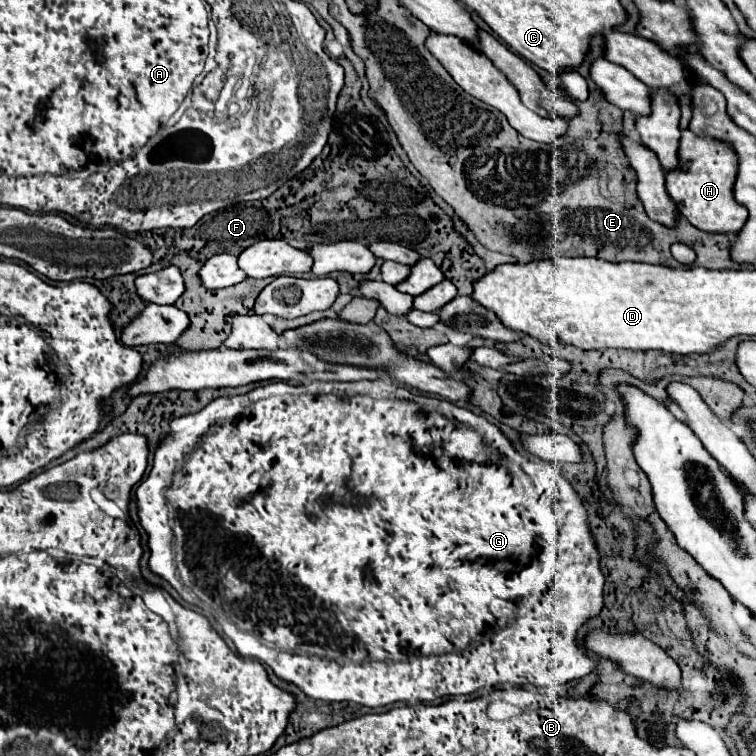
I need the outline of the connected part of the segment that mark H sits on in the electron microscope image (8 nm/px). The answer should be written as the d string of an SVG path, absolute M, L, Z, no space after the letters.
M689 129L681 135L679 169L665 177L667 193L677 205L677 211L697 229L705 233L737 235L745 221L747 209L735 201L733 183L737 175L737 155L727 143L717 143L709 137L697 137Z

